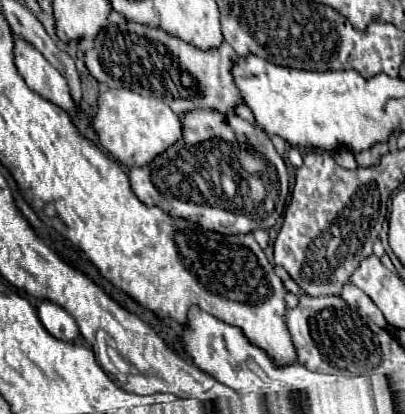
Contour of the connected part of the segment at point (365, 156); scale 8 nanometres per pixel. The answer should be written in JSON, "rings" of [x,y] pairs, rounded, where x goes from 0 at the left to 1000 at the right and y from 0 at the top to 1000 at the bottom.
{"rings":[[[946,343],[946,348],[926,348],[926,353],[916,353],[916,357],[877,372],[877,382],[881,382],[886,401],[921,401],[921,396],[931,396],[941,386],[941,377],[956,362],[960,362],[960,353],[956,353],[956,343]]]}

